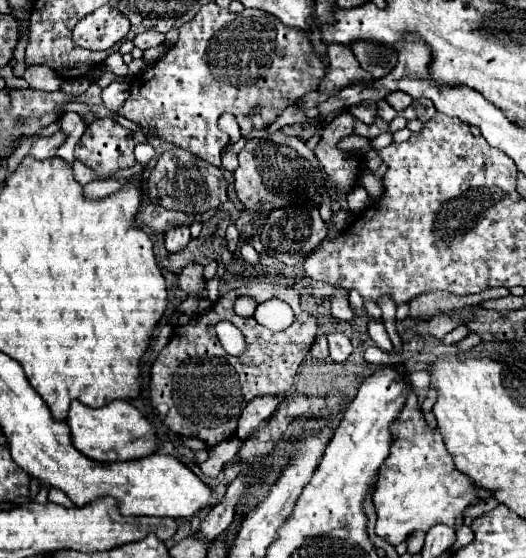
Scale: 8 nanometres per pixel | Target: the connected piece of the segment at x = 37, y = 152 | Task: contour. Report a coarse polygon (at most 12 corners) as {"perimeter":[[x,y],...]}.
{"perimeter":[[56,132],[38,138],[28,156],[36,160],[52,158],[66,134]]}

